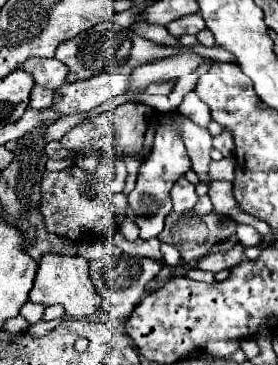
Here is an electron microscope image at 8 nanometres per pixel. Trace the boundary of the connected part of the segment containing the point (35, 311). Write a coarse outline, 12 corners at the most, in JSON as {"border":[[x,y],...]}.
{"border":[[23,304],[21,314],[29,324],[41,320],[45,306]]}

